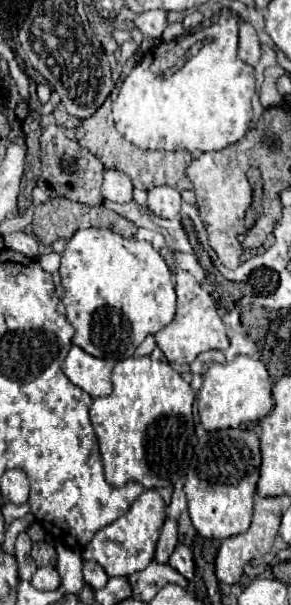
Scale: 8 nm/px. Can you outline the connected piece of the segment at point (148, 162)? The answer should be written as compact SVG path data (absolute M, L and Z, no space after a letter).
M111 96L103 102L103 106L89 118L81 120L81 124L75 128L75 136L77 136L77 142L87 148L93 156L97 156L105 168L113 168L113 170L119 170L123 174L127 174L133 182L135 188L143 188L143 190L149 190L151 186L157 186L157 184L169 184L169 176L167 176L167 166L165 166L165 158L161 158L163 154L155 154L155 152L149 152L149 150L141 150L133 144L129 144L115 128L113 128L113 120L109 120L111 116Z

